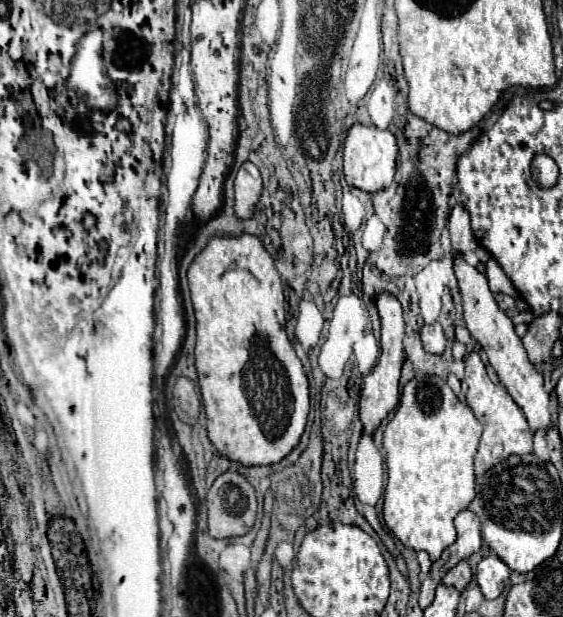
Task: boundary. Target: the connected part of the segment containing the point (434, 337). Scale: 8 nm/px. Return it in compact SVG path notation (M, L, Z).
M436 321L432 325L424 325L422 331L422 345L428 353L434 353L434 355L442 355L444 351L444 345L446 345L446 337L444 337L444 331L442 331L442 325Z

